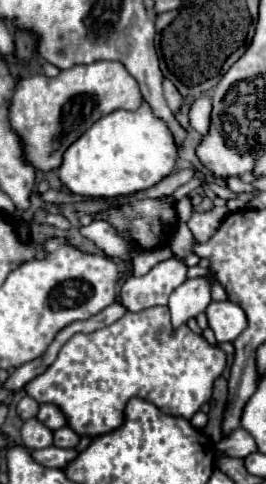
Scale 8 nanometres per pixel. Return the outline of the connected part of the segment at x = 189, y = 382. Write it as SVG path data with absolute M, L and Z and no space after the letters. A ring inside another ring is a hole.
M150 307L138 313L126 313L110 327L94 333L76 333L58 353L56 361L26 385L26 393L38 403L58 403L70 419L70 427L78 435L98 437L118 429L124 421L124 407L132 397L140 397L156 405L162 413L192 419L204 403L212 397L212 385L226 369L226 353L218 345L210 345L202 335L190 331L188 325L180 325L176 331L170 323L168 307Z

